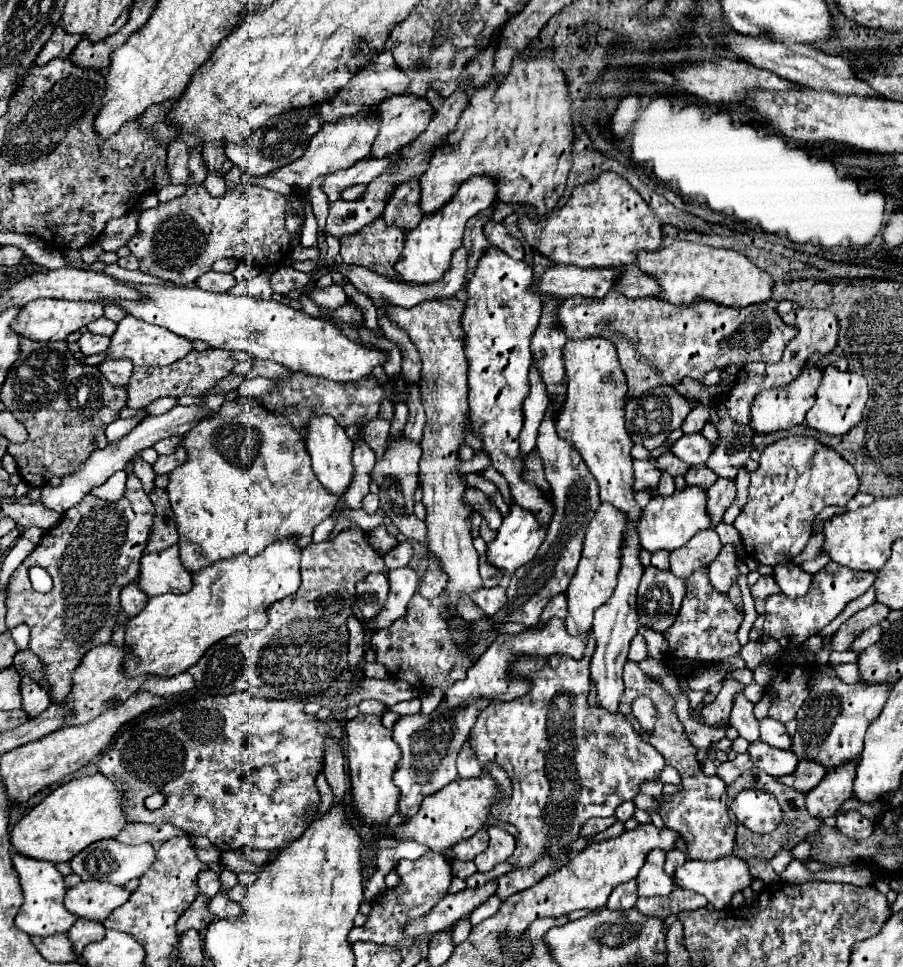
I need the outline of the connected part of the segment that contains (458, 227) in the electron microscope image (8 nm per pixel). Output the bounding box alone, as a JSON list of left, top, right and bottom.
[394,176,496,284]

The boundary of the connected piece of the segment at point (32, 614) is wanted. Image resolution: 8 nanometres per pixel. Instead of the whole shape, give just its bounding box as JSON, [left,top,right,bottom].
[6,474,154,702]

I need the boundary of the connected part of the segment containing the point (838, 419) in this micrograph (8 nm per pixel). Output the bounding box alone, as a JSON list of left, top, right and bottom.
[806,366,868,434]

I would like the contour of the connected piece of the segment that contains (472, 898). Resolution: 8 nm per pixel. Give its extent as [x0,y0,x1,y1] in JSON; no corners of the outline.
[404,880,498,938]

